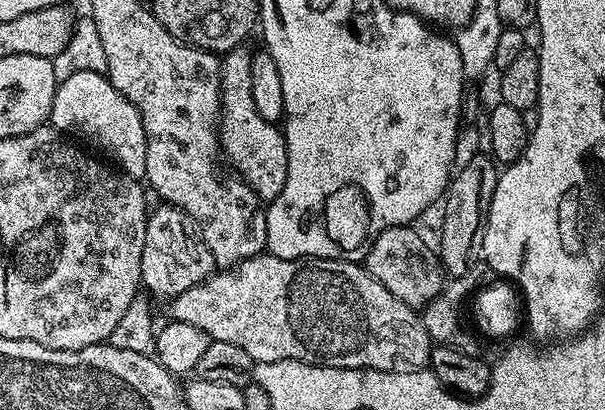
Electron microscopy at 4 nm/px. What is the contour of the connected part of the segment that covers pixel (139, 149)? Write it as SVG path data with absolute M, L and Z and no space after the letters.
M73 72L73 76L62 79L55 88L49 122L54 129L62 132L64 135L76 136L75 134L80 134L81 137L88 138L91 142L99 142L100 148L108 154L106 157L112 163L119 162L115 163L118 169L130 178L142 179L144 177L147 141L145 140L143 121L137 112L137 108L129 99L121 96L121 92L117 92L117 88L113 88L113 84L109 81L106 74Z

